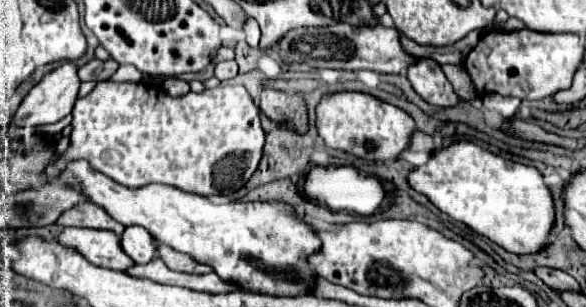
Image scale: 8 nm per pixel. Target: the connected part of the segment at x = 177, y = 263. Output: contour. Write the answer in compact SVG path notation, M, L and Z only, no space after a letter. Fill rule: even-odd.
M159 245L157 247L159 257L165 261L165 265L173 271L185 271L185 273L211 273L209 265L201 265L197 261L193 261L187 253L177 253L175 249L169 249L167 245Z

